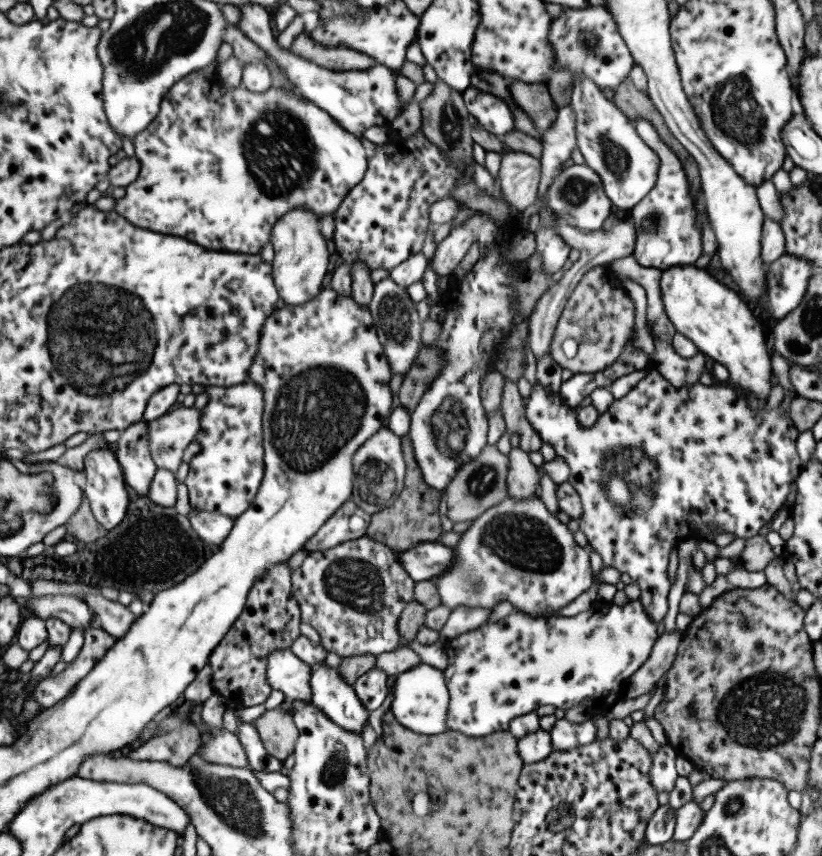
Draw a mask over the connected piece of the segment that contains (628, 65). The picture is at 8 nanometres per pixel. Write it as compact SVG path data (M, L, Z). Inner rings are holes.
M564 7L558 18L552 21L549 30L549 44L554 51L554 71L566 68L572 73L572 80L579 80L585 74L600 90L616 90L633 67L633 56L621 37L613 16L606 7L572 8Z

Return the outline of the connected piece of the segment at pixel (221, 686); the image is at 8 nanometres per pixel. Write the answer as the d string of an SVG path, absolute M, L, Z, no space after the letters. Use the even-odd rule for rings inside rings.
M285 560L275 564L254 582L245 601L245 609L210 656L214 692L223 696L220 702L226 710L264 705L273 689L266 680L268 655L274 651L290 649L292 642L301 636L301 610L294 598L292 571L287 562Z

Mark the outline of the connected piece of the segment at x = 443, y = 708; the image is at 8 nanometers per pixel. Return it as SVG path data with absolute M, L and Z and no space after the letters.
M422 663L398 674L393 686L393 696L389 710L402 726L423 735L437 735L448 730L446 716L450 696L442 671Z

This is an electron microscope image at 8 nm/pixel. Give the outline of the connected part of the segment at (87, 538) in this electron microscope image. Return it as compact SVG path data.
M85 494L82 495L80 508L68 519L65 526L67 532L81 544L94 542L107 533L107 530L94 518Z

